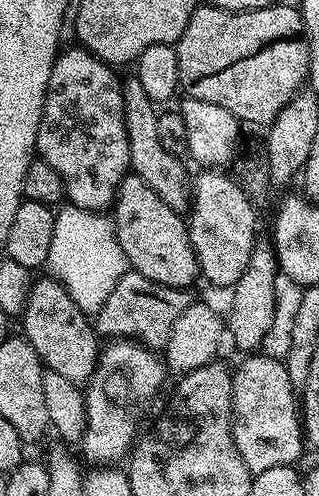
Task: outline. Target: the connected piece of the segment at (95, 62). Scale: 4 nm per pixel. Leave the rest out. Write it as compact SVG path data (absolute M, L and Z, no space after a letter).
M65 48L60 51L55 60L55 64L51 68L51 80L49 87L45 93L45 107L43 108L43 116L39 124L39 132L37 133L37 149L36 153L47 164L51 164L51 168L55 168L55 172L59 172L59 176L65 184L65 197L70 203L84 210L95 210L105 212L112 207L113 199L117 197L117 189L119 184L130 173L129 165L129 141L127 140L127 128L125 127L125 105L123 104L123 96L121 95L122 79L117 78L118 71L110 66L108 62L101 62L94 54L89 53L84 48Z

